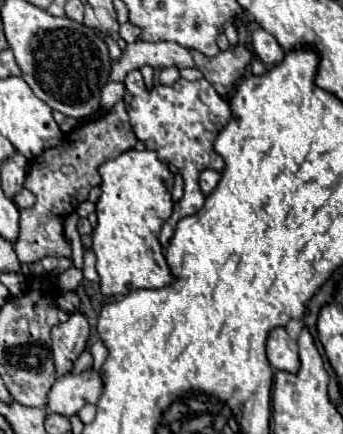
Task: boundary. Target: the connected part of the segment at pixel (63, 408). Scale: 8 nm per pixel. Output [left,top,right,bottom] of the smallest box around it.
[47,368,105,416]

